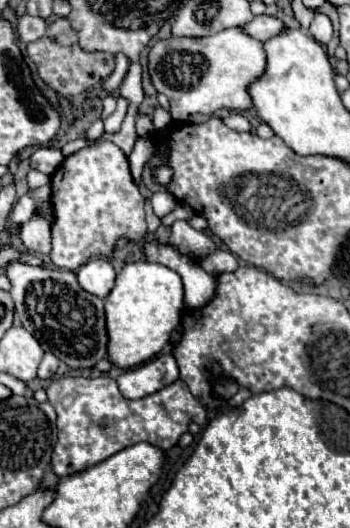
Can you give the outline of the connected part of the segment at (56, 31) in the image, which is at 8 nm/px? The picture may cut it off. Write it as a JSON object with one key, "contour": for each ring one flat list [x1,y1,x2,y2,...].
{"contour":[[56,18,54,22,50,22,44,38,28,44,28,56,36,64,40,80,48,88,58,88,58,94,62,96,88,92,90,88,104,82,116,66,114,54,82,50,82,46,78,46,78,34,74,34,74,28,68,24,66,18]]}

